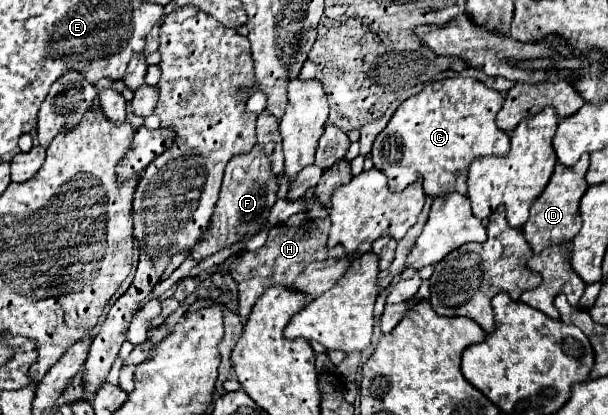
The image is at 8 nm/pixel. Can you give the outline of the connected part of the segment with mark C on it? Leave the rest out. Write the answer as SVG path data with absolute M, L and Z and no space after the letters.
M471 77L463 79L445 79L443 87L439 91L433 91L433 87L425 87L421 93L409 97L403 101L395 115L391 117L389 125L377 135L377 141L373 143L373 163L379 171L383 171L389 179L391 191L403 191L407 185L417 181L419 177L425 179L425 193L431 197L441 197L453 191L467 193L467 171L471 161L485 155L507 155L509 153L509 135L495 125L495 115L503 107L503 97L499 91L489 89L481 81L475 81Z

